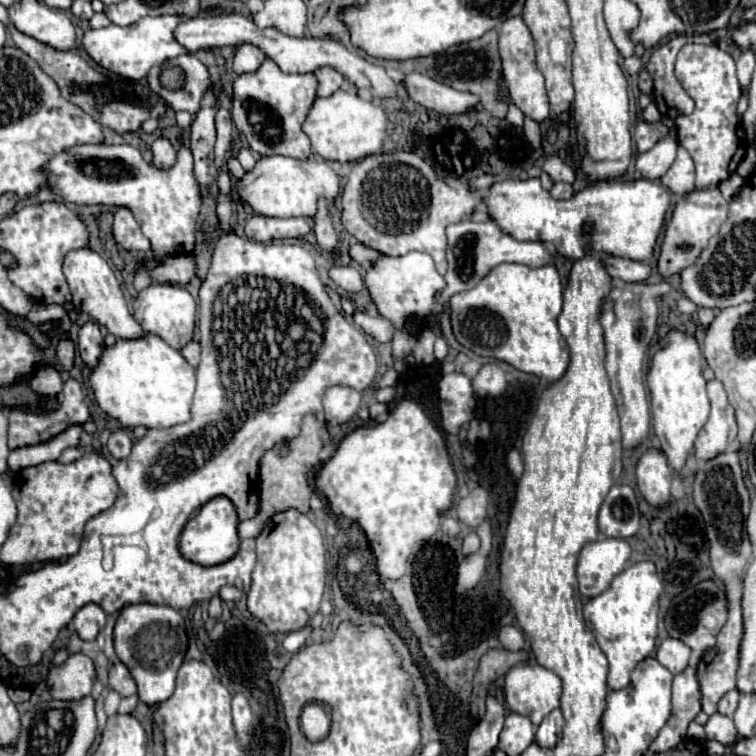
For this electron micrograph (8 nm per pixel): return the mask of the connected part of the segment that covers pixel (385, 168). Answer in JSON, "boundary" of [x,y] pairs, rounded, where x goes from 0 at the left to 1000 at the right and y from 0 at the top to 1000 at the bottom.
{"boundary":[[[537,200],[489,205],[468,216],[452,258],[452,298],[479,324],[516,340],[532,340],[542,332],[569,335],[585,364],[593,356],[590,300],[622,290],[627,276],[640,269],[619,242],[582,237],[571,218]]]}

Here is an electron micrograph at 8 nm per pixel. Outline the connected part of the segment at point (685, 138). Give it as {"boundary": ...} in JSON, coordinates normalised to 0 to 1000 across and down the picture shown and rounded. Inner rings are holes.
{"boundary":[[[905,60],[894,78],[894,102],[918,131],[921,144],[913,152],[894,155],[897,189],[910,197],[921,218],[921,247],[947,247],[963,237],[987,205],[989,184],[974,155],[974,139],[981,126],[974,104],[971,78],[947,60]]]}

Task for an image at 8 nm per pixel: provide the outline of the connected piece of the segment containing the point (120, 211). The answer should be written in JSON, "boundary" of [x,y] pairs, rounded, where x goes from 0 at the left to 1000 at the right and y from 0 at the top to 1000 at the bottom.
{"boundary":[[[167,274],[153,276],[148,308],[151,308],[153,321],[169,332],[198,332],[198,319],[190,313],[175,279]]]}

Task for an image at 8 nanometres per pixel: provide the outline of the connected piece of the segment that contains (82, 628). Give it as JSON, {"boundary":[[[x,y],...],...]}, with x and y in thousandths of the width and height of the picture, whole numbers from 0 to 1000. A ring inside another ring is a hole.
{"boundary":[[[127,798],[111,800],[111,803],[98,813],[101,837],[103,837],[106,845],[111,845],[111,848],[127,845],[127,840],[138,832],[138,824],[140,824],[140,813],[138,813],[138,808],[135,808]]]}

